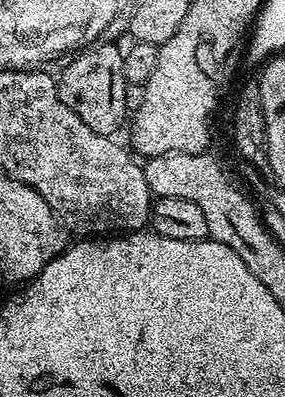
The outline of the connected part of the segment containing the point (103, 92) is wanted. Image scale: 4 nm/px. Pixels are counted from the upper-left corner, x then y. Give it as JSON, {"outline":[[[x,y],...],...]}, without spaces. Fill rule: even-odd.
{"outline":[[[94,43],[89,47],[83,48],[66,65],[62,77],[57,78],[58,94],[64,103],[92,131],[100,135],[109,137],[117,134],[117,129],[127,124],[128,112],[124,105],[124,91],[126,80],[124,79],[124,59],[123,50],[117,49],[114,45],[102,45],[103,43]]]}

